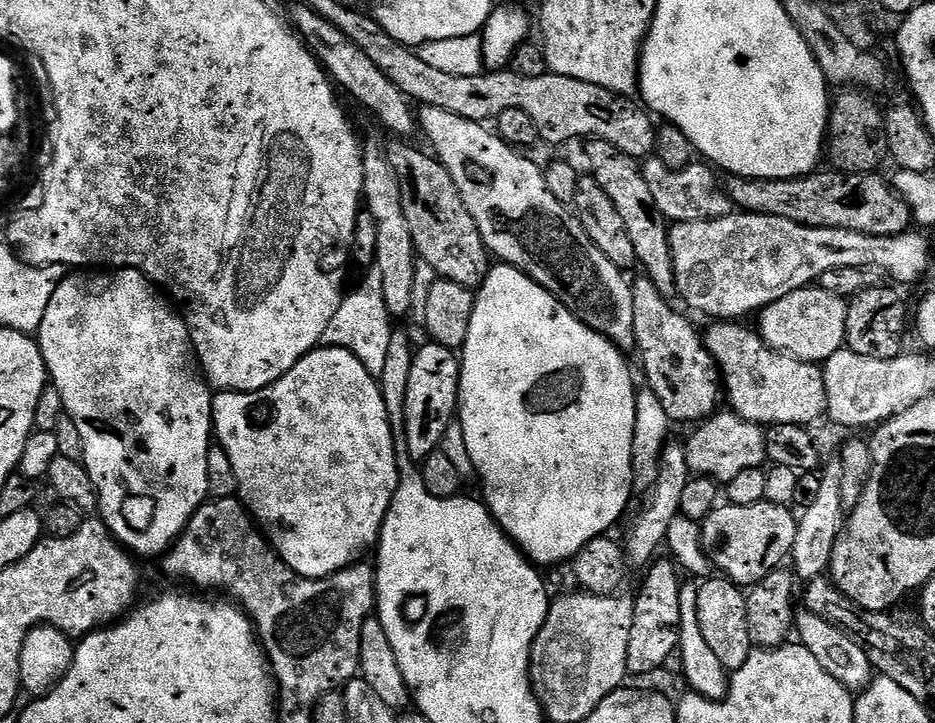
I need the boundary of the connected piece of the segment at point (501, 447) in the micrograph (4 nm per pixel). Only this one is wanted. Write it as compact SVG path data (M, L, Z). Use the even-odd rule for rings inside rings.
M503 262L497 263L495 266L489 267L483 284L480 285L475 293L476 305L474 306L474 314L470 314L470 334L466 338L462 349L462 359L460 360L460 403L458 405L458 422L462 426L462 434L466 438L466 450L470 450L470 462L472 463L472 471L478 477L480 475L480 484L484 487L482 499L492 512L501 530L516 543L516 547L528 557L531 563L537 566L545 566L544 564L560 564L571 561L572 557L578 554L578 550L582 550L582 546L586 546L586 542L590 542L594 538L611 533L612 527L619 522L624 516L624 511L628 508L628 503L632 500L632 492L634 493L634 470L632 469L632 447L634 446L634 410L636 409L637 385L632 385L632 372L628 369L628 364L624 361L625 353L617 348L615 344L608 341L605 336L598 334L590 326L582 323L577 316L572 314L566 306L562 306L562 302L558 302L558 298L554 298L542 286L538 286L538 282L534 282L525 272L518 270L514 266Z

